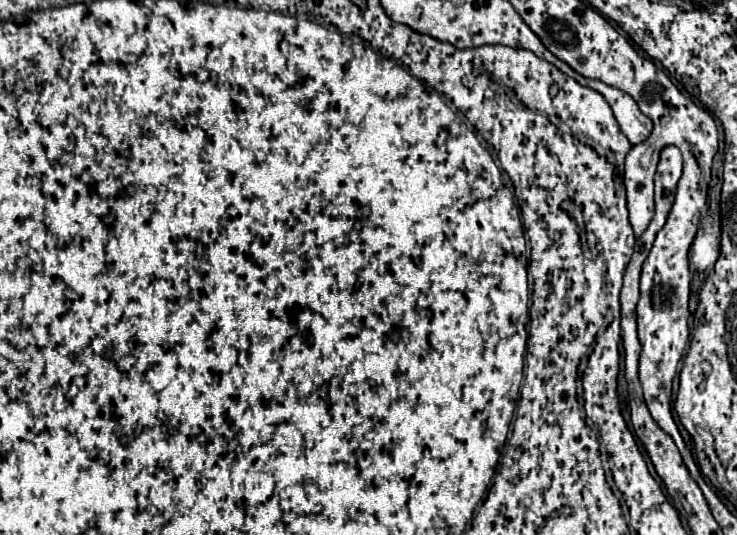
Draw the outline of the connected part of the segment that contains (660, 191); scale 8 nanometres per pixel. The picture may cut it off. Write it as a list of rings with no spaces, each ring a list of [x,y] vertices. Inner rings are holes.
[[[667,146],[661,152],[661,160],[659,160],[657,174],[655,174],[655,216],[653,220],[667,220],[679,178],[681,178],[681,152],[675,146]]]

